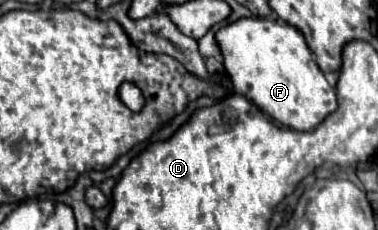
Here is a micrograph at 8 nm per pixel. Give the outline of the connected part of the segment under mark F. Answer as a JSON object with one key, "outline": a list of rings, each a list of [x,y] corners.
{"outline":[[[259,16],[239,18],[215,32],[215,40],[223,54],[223,66],[237,94],[249,98],[279,124],[293,130],[313,130],[335,108],[335,90],[319,70],[305,36],[283,20],[267,20]]]}

